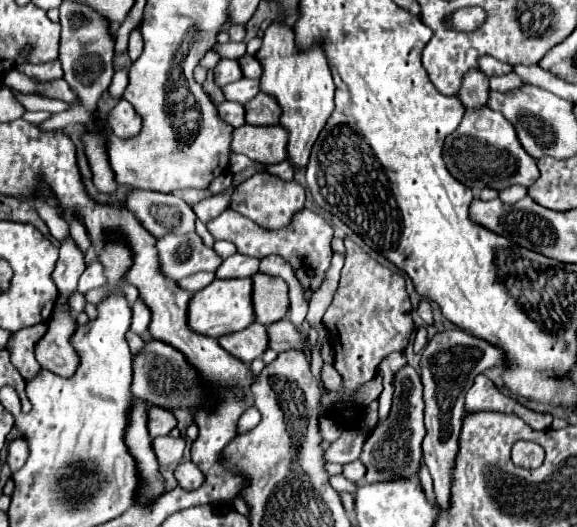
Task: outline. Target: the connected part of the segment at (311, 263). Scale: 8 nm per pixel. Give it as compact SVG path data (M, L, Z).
M225 210L221 212L217 218L207 222L209 232L213 234L215 240L229 240L237 246L237 252L245 254L245 256L255 256L255 258L265 258L269 254L277 254L281 258L285 258L294 274L303 284L307 298L321 286L325 272L329 268L331 262L331 238L333 238L333 228L315 212L311 210L301 210L299 214L295 214L293 222L283 228L283 230L267 230L257 226L253 220L245 218L243 214L237 214L235 210Z

